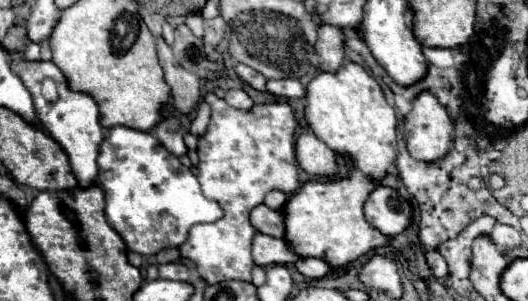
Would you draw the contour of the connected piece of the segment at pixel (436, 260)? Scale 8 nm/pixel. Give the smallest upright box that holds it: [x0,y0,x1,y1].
[426,250,448,280]

